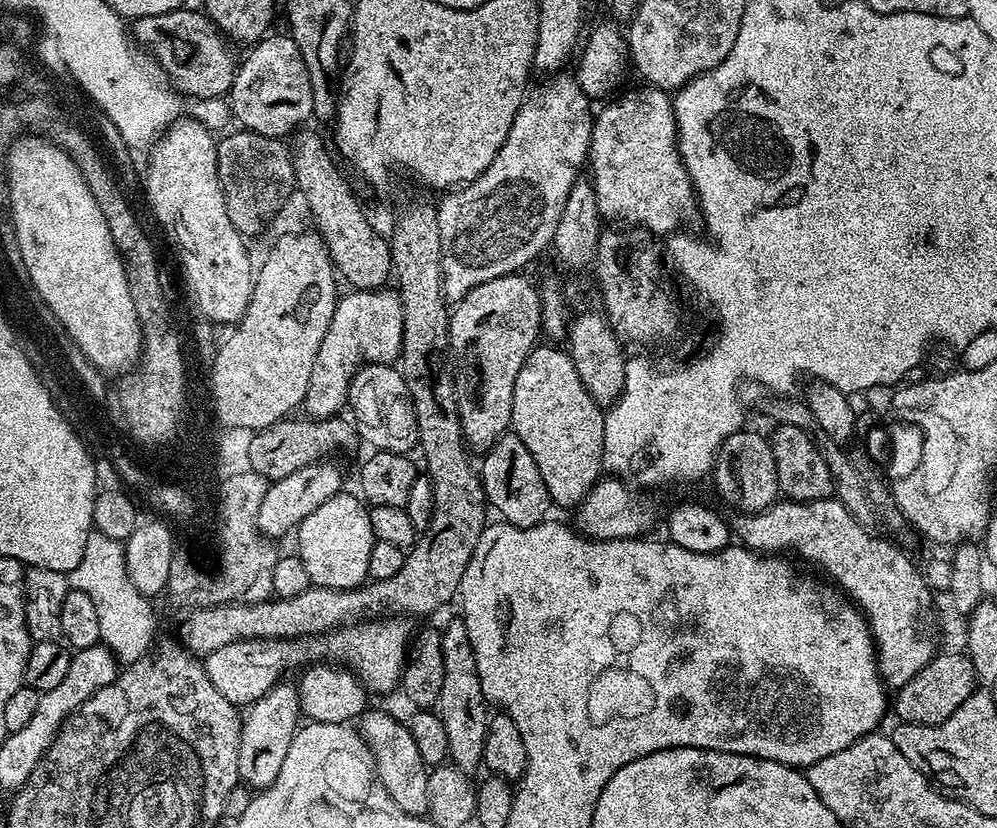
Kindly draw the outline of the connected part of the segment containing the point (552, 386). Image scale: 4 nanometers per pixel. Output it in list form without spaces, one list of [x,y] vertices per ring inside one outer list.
[[[537,346],[514,378],[511,431],[530,450],[555,507],[575,510],[590,494],[604,468],[605,409],[586,390],[563,347]]]

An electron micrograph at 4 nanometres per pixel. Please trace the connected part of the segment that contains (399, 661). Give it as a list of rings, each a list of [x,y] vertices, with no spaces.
[[[369,618],[357,624],[347,624],[345,628],[335,628],[322,636],[299,636],[296,640],[239,640],[230,642],[230,646],[222,646],[211,654],[203,657],[202,663],[210,682],[230,703],[237,706],[254,704],[275,684],[283,681],[291,668],[303,669],[313,662],[335,662],[343,666],[360,679],[361,684],[369,693],[397,691],[404,675],[405,661],[408,659],[410,633],[408,634],[409,621],[404,618]]]

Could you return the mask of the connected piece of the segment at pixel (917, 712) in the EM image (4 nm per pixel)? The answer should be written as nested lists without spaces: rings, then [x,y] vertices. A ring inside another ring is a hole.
[[[960,650],[943,652],[933,656],[931,662],[922,666],[922,670],[918,670],[918,674],[914,674],[914,678],[910,678],[910,682],[906,682],[906,686],[895,693],[894,712],[896,708],[897,721],[932,727],[949,718],[977,690],[978,683],[971,658]]]

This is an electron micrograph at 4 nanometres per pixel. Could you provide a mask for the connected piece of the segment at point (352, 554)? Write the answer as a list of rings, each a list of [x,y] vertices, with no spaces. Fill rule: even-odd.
[[[341,494],[330,498],[330,502],[322,502],[318,510],[314,510],[295,529],[295,551],[306,565],[306,574],[310,574],[313,585],[317,588],[358,588],[368,580],[368,567],[370,566],[370,550],[377,539],[370,526],[369,505],[359,495],[347,496]]]

